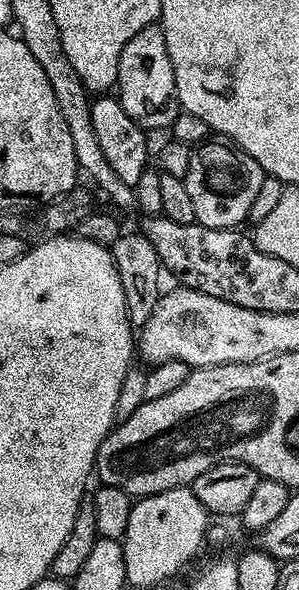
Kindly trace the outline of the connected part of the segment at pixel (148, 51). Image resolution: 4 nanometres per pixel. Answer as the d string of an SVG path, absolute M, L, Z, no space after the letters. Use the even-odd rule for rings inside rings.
M158 23L150 24L145 30L137 30L137 34L133 34L129 42L125 42L125 50L121 50L117 78L117 99L125 114L133 118L133 122L137 122L145 130L170 129L181 109L179 96L175 92L173 62L165 46L165 34Z

